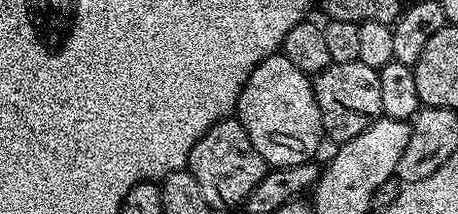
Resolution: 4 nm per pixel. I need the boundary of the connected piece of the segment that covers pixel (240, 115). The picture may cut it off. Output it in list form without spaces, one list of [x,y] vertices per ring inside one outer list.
[[[282,52],[271,54],[251,72],[239,96],[237,118],[248,133],[250,142],[268,166],[276,169],[310,162],[312,153],[317,152],[319,144],[324,144],[325,141],[321,123],[321,107],[317,107],[312,78],[298,70]]]

